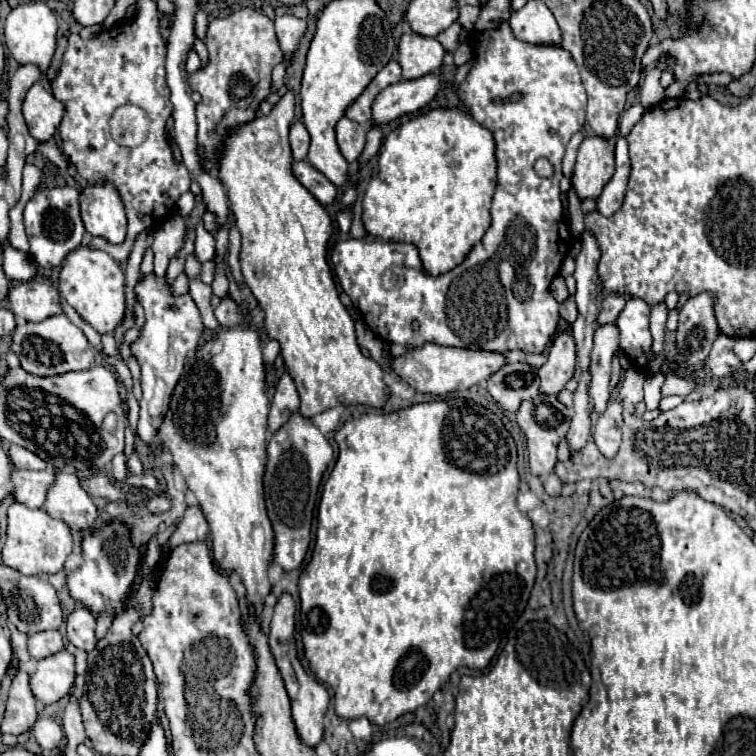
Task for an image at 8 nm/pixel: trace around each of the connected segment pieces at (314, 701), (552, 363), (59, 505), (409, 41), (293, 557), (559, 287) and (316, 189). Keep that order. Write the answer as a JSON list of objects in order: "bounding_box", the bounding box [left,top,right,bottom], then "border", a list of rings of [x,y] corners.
[{"bounding_box":[269,593,329,747],"border":[[[287,593],[281,595],[281,599],[275,605],[275,613],[273,613],[273,619],[271,619],[269,647],[271,647],[271,653],[277,661],[279,673],[283,677],[287,693],[289,693],[293,721],[297,725],[299,737],[301,737],[303,743],[315,747],[323,737],[323,715],[329,707],[329,691],[321,681],[317,681],[315,677],[305,673],[305,669],[303,669],[303,665],[297,657],[297,647],[295,647],[295,603],[293,603],[291,595],[287,595]]]},{"bounding_box":[539,333,575,397],"border":[[[559,333],[547,353],[547,363],[539,369],[541,393],[557,397],[575,369],[575,341],[569,333]]]},{"bounding_box":[45,471,99,531],"border":[[[69,471],[55,473],[55,485],[49,489],[45,509],[51,517],[65,521],[71,531],[91,531],[99,527],[99,513],[93,499]]]},{"bounding_box":[399,33,445,79],"border":[[[405,33],[399,41],[399,65],[405,79],[417,79],[441,69],[445,49],[435,37]]]},{"bounding_box":[265,413,333,571],"border":[[[293,413],[291,419],[273,435],[267,447],[267,469],[265,469],[265,501],[267,501],[267,513],[273,523],[275,531],[275,557],[273,561],[283,567],[283,571],[295,571],[301,567],[309,543],[311,543],[311,528],[314,520],[313,510],[315,508],[315,499],[317,491],[321,485],[323,471],[327,469],[329,461],[333,459],[333,447],[325,439],[325,435],[305,417],[299,413]]]},{"bounding_box":[551,273,570,303],"border":[[[559,273],[555,277],[555,281],[551,283],[551,293],[553,293],[553,297],[555,297],[555,300],[559,301],[559,303],[567,301],[570,295],[565,283],[565,279],[561,277]]]},{"bounding_box":[293,161,337,205],"border":[[[299,161],[293,165],[293,175],[299,179],[299,183],[321,203],[321,205],[331,205],[337,197],[337,187],[323,177],[313,165],[307,161]]]}]

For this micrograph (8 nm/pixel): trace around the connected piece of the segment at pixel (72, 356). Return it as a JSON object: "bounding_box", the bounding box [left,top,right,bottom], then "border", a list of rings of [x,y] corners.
{"bounding_box":[11,313,95,377],"border":[[[63,313],[39,323],[17,325],[11,335],[11,351],[19,357],[21,367],[37,377],[55,377],[69,371],[85,371],[95,361],[95,353],[83,331],[73,325]]]}

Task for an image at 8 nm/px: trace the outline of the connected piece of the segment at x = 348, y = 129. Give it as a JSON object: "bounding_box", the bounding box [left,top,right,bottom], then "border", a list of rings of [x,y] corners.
{"bounding_box":[335,117,365,163],"border":[[[341,117],[335,131],[337,131],[337,143],[339,143],[343,157],[349,163],[357,161],[365,147],[365,127],[347,117]]]}

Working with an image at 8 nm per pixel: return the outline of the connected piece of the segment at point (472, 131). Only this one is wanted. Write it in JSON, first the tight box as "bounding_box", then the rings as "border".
{"bounding_box":[363,107,497,275],"border":[[[437,107],[405,121],[385,137],[379,153],[379,175],[371,180],[363,199],[363,223],[367,233],[383,241],[413,243],[421,253],[427,273],[441,275],[459,265],[489,229],[489,207],[495,185],[497,163],[493,133],[479,125],[467,111]]]}

